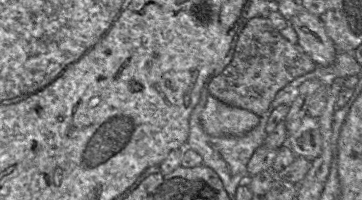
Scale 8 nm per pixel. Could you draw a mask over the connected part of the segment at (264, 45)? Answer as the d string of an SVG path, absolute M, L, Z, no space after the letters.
M253 17L241 25L230 63L207 82L206 89L221 102L261 117L278 91L317 66L298 44L290 43L274 29L268 18Z

